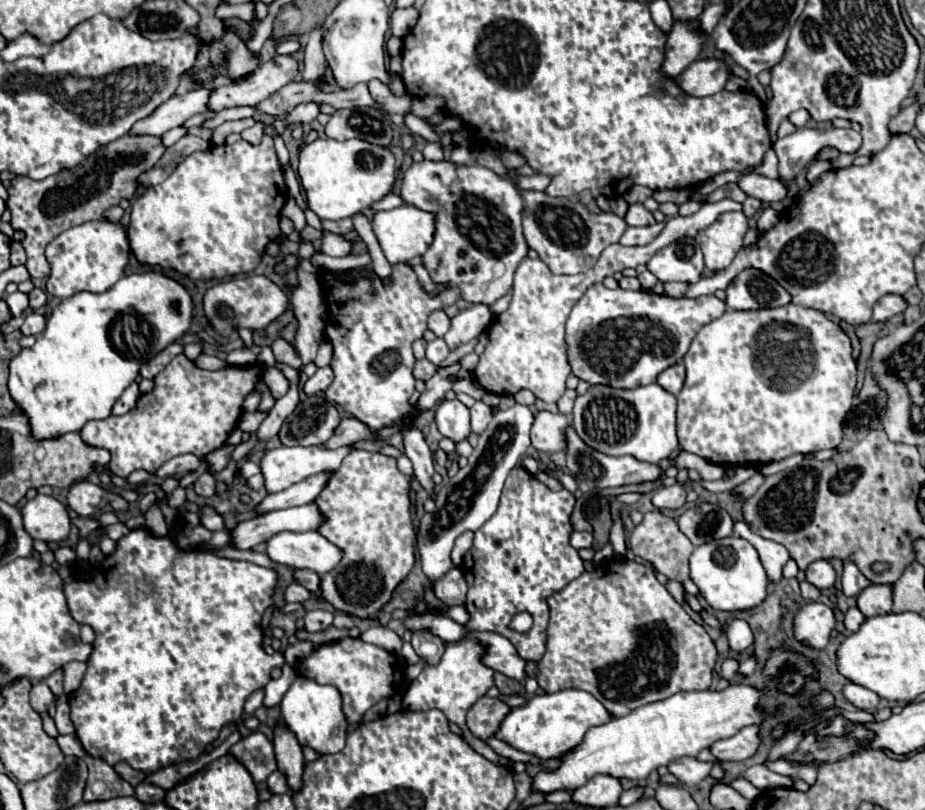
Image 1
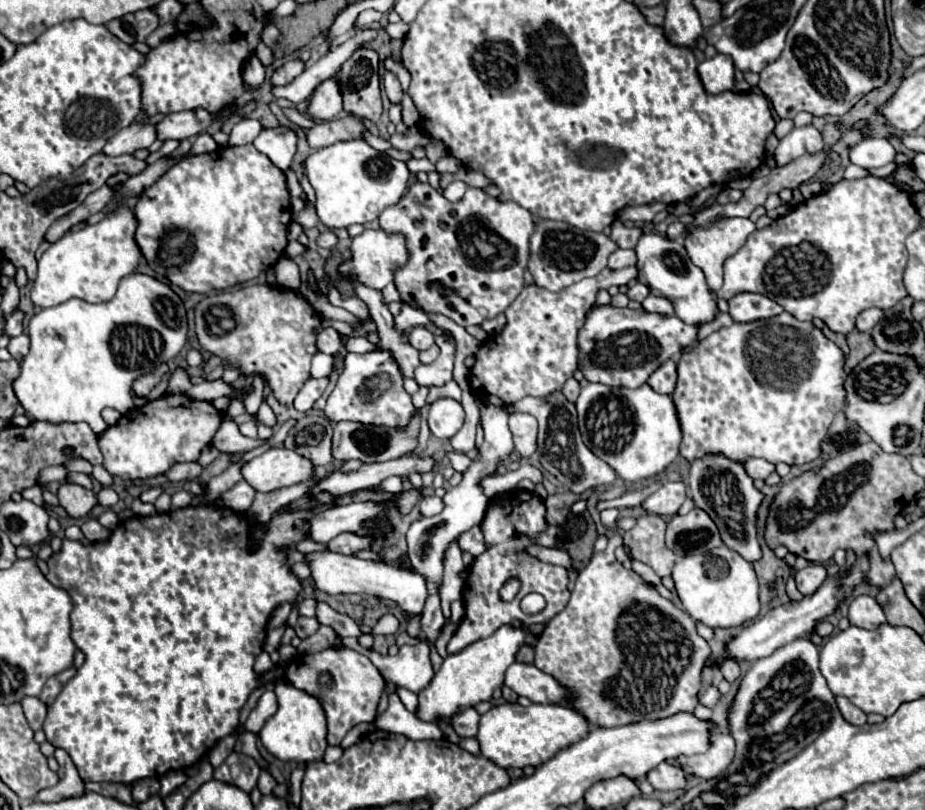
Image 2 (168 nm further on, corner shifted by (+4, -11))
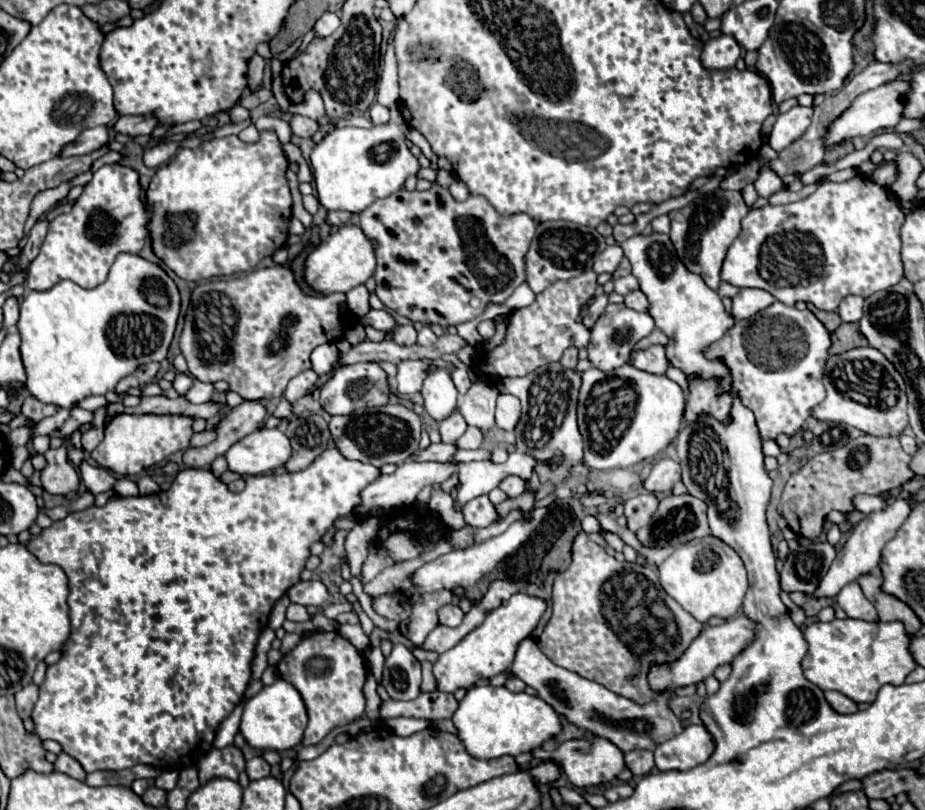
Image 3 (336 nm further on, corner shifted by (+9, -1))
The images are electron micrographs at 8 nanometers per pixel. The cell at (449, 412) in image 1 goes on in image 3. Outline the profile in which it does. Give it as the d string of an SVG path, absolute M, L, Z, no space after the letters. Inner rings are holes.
M430 366L428 376L422 386L422 396L424 396L424 406L426 412L434 420L444 420L456 410L456 388L450 378L450 374L442 368Z

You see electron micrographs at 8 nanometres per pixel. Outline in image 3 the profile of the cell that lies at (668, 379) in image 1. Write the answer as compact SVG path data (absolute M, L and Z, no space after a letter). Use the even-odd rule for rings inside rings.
M650 346L646 350L636 352L634 356L634 366L644 372L652 374L664 374L668 368L668 360L664 354L664 346Z

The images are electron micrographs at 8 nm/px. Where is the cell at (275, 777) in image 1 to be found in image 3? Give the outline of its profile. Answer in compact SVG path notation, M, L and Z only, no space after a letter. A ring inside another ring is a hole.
M256 756L246 762L246 774L250 780L266 778L266 776L270 776L270 764L262 756Z

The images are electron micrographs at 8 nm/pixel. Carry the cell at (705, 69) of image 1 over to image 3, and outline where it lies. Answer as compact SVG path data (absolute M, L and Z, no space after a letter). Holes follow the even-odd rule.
M722 34L722 36L710 38L704 44L702 64L712 70L726 70L736 64L736 60L740 58L740 52L742 52L740 44L732 36Z

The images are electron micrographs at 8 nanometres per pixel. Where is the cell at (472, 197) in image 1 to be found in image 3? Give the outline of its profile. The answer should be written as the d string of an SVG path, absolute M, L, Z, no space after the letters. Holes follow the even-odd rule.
M432 184L430 190L426 192L408 192L408 190L398 190L396 194L390 194L388 198L382 198L382 200L376 200L372 206L368 206L368 210L362 210L360 212L360 228L364 230L364 236L366 238L372 238L376 240L376 274L374 274L374 280L376 280L376 296L380 298L380 302L388 308L388 310L394 310L398 312L400 316L408 318L410 322L420 322L420 324L440 324L444 330L452 328L452 326L458 326L462 322L468 322L468 320L474 320L478 318L488 304L504 304L506 298L526 280L526 270L524 270L524 254L528 252L528 246L530 246L530 240L536 232L536 222L526 216L526 214L514 214L514 216L502 216L498 214L484 198L480 196L470 196L466 202L456 202L448 190L440 188L438 184Z

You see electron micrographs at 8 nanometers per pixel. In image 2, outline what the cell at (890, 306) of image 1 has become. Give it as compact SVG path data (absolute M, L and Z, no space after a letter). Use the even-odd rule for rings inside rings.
M869 308L869 310L865 310L865 312L861 312L859 316L857 316L857 330L859 332L871 332L873 328L875 328L875 324L877 324L877 320L881 320L881 316L885 316L883 314L883 310L879 310L879 308Z

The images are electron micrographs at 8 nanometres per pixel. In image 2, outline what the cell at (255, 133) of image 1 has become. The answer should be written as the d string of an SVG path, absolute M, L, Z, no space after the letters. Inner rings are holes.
M245 118L239 124L235 124L235 128L229 134L229 146L243 146L243 144L251 144L259 132L261 132L261 124L257 120Z

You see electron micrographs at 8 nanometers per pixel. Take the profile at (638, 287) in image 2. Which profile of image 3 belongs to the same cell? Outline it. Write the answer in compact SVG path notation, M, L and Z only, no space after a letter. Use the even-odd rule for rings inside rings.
M632 274L614 280L614 292L616 292L616 294L626 296L628 292L632 292L632 290L636 290L636 288L638 288L638 280L636 280Z

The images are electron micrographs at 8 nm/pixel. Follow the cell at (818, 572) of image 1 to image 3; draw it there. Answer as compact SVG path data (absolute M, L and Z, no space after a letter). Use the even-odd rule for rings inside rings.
M812 540L800 544L798 550L790 552L780 570L780 586L786 594L804 592L814 594L820 578L828 572L836 558L836 548L828 540Z

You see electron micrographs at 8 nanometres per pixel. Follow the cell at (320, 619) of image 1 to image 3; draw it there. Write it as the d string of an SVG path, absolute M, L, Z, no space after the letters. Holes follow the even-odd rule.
M290 604L288 610L286 610L286 618L292 620L292 622L306 622L306 620L310 620L310 614L306 612L304 606L300 606L300 604Z

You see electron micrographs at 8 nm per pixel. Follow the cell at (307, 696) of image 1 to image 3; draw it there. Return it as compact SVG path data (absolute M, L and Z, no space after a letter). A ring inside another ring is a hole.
M278 678L274 684L262 686L258 694L246 700L242 710L242 720L240 720L240 734L252 748L260 752L266 750L282 752L300 744L306 724L308 724L308 716L306 716L304 700L300 698L298 690L290 682Z

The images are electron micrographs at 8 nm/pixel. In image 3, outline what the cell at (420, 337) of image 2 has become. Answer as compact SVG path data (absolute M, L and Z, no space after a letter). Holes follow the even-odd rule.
M404 324L404 326L398 326L392 334L392 340L400 346L412 346L416 344L416 330L412 324Z

